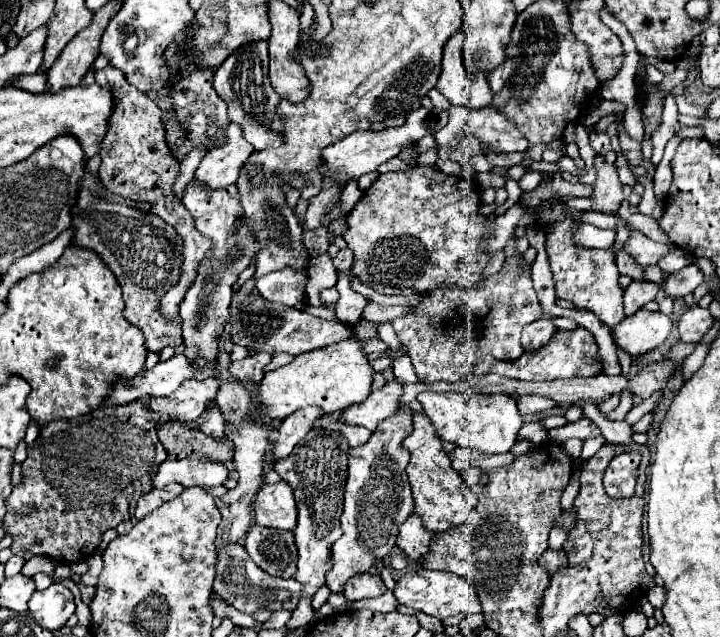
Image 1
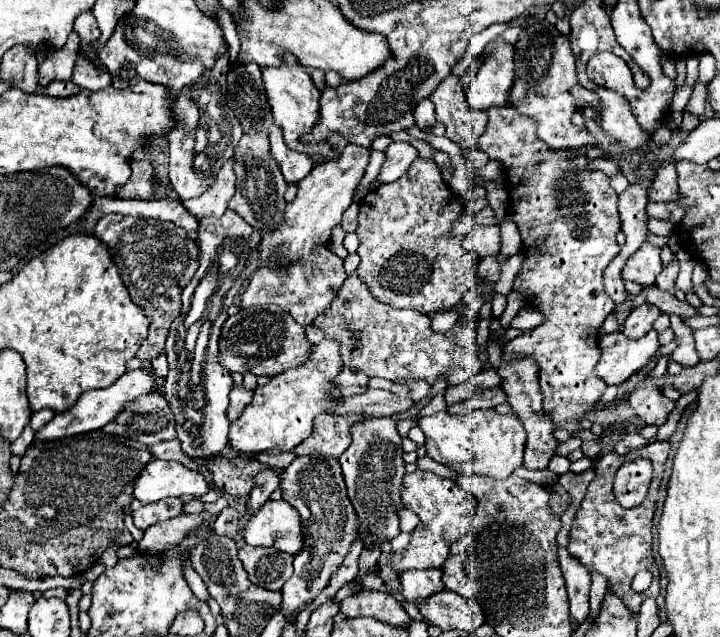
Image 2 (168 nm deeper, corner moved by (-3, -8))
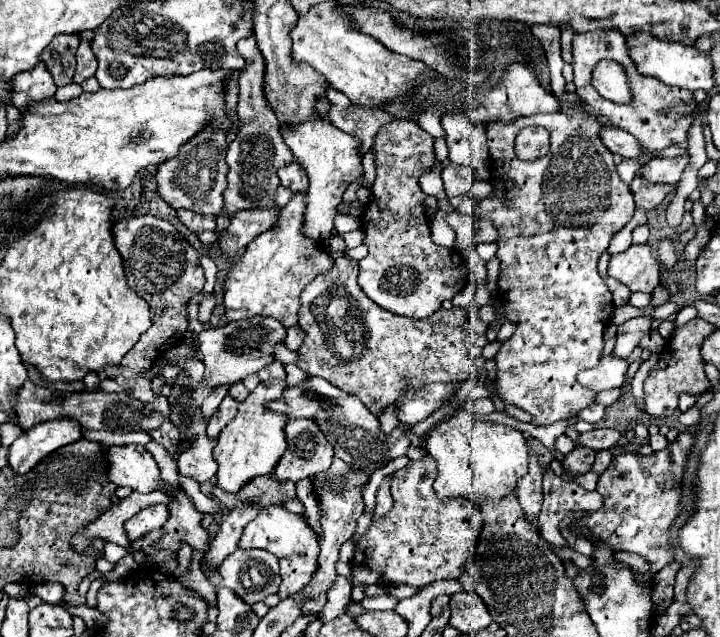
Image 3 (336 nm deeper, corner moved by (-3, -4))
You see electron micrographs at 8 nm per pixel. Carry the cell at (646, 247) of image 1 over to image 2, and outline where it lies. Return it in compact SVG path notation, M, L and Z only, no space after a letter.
M645 242L633 256L629 256L629 260L621 272L621 278L633 280L637 284L653 284L655 276L663 268L659 254L661 254L659 246Z

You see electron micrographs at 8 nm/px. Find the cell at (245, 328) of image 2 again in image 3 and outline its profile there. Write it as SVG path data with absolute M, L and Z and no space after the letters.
M253 316L249 320L201 330L198 334L198 346L205 364L205 386L213 388L217 384L233 384L253 372L259 372L273 362L273 348L281 340L285 340L283 324L275 318L263 316Z

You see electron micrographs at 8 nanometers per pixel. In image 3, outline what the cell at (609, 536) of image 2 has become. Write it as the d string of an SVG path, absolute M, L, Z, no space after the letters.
M689 432L679 434L679 438L661 452L651 456L641 456L633 452L623 452L613 456L607 470L599 476L597 492L603 496L603 508L591 512L585 520L573 526L587 526L593 536L611 546L615 552L635 552L649 560L651 570L645 576L637 574L641 584L651 584L653 576L667 564L675 560L675 552L669 544L669 528L673 520L681 514L681 484L687 456L695 444Z

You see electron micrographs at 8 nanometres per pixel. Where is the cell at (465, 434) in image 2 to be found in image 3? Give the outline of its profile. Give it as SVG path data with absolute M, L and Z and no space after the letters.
M465 404L453 418L437 426L425 440L425 450L437 462L435 492L439 498L467 498L475 506L509 496L517 480L527 474L529 454L525 436L503 424L473 420L473 404Z

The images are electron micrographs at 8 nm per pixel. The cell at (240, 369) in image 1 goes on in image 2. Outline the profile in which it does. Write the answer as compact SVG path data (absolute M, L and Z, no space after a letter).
M233 386L231 396L229 396L229 420L235 420L237 416L241 416L241 412L247 408L247 404L253 400L253 390L245 388L245 386Z

